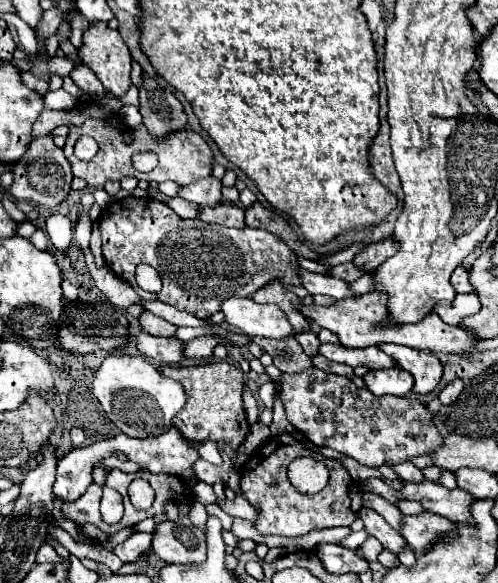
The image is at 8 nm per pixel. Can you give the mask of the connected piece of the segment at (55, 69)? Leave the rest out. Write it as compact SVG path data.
M54 57L54 59L50 59L48 61L48 67L50 67L50 75L68 75L70 71L72 71L72 67L74 67L74 63L68 59L68 57L64 57L64 59L60 59L60 57Z

